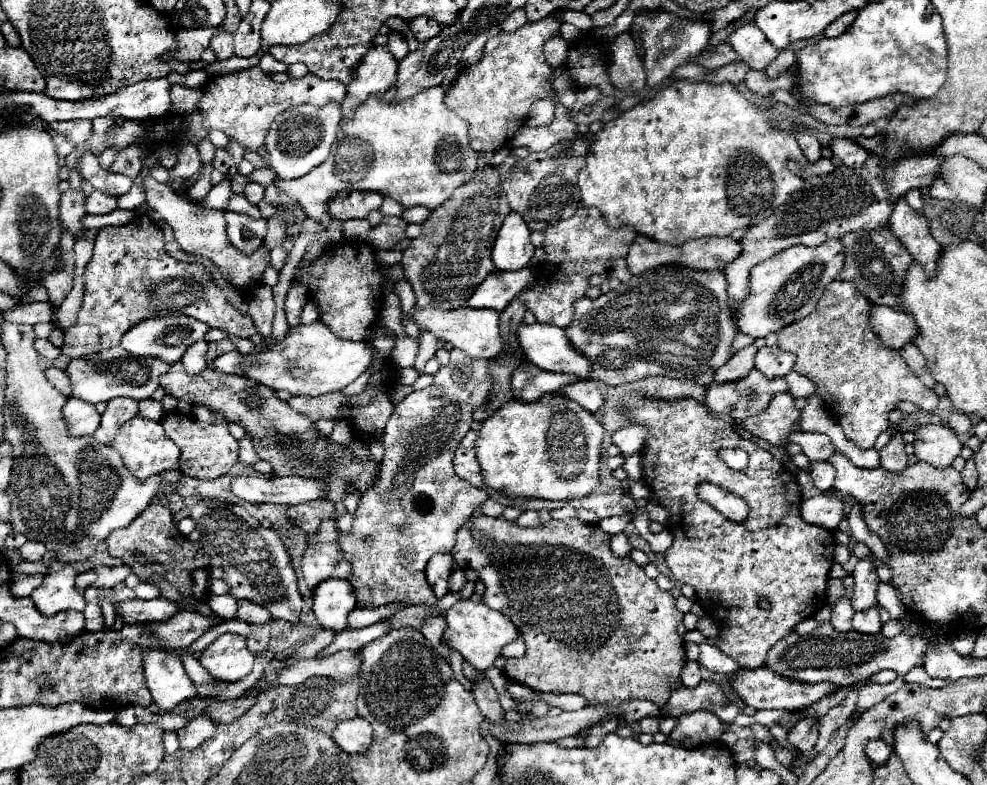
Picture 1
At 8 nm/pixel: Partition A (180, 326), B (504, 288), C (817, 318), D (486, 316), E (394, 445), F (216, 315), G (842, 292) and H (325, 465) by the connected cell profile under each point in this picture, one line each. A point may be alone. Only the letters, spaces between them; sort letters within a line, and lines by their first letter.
A
B
C G
D
E
F
H

